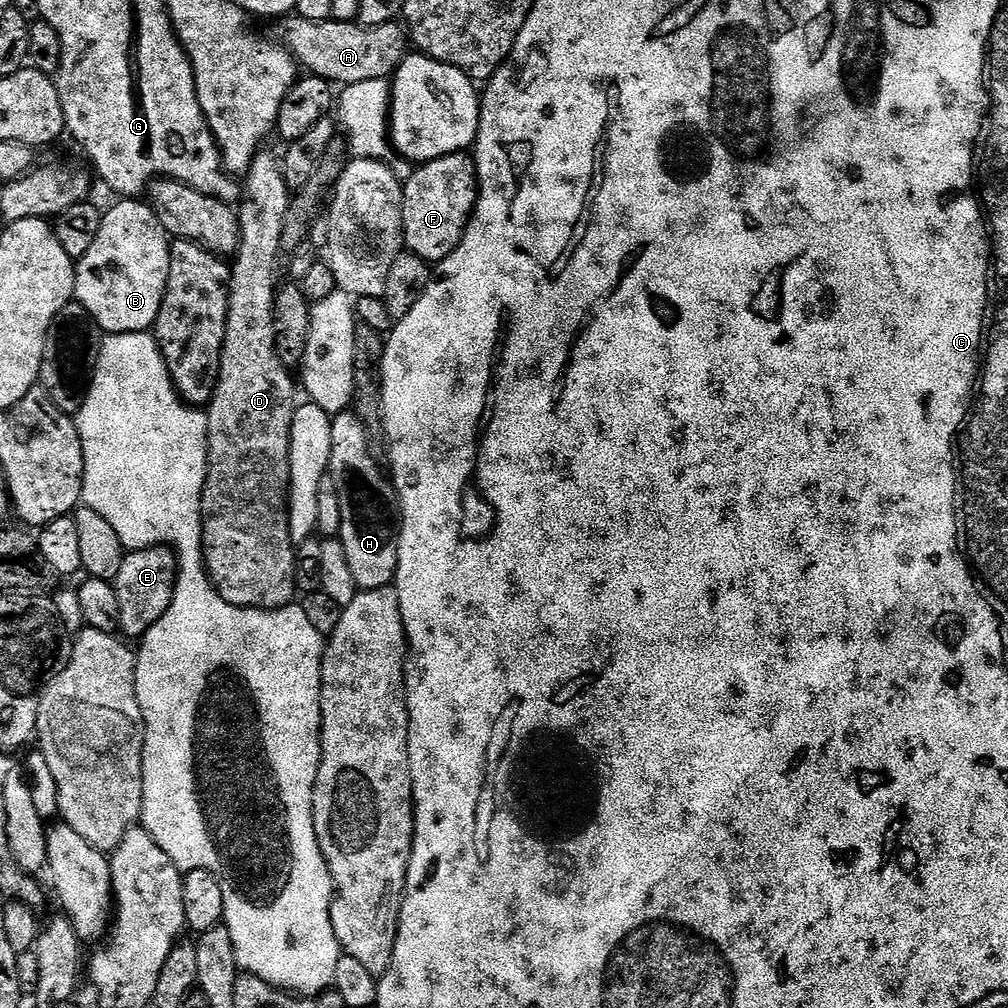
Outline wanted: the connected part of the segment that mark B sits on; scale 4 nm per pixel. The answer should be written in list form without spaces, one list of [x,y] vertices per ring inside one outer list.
[[[124,198],[116,203],[120,204],[104,212],[102,230],[98,230],[94,246],[90,246],[76,264],[75,294],[75,299],[94,318],[101,333],[113,336],[146,332],[155,325],[170,274],[170,237],[162,222],[158,222],[156,213],[147,203],[136,198]]]

